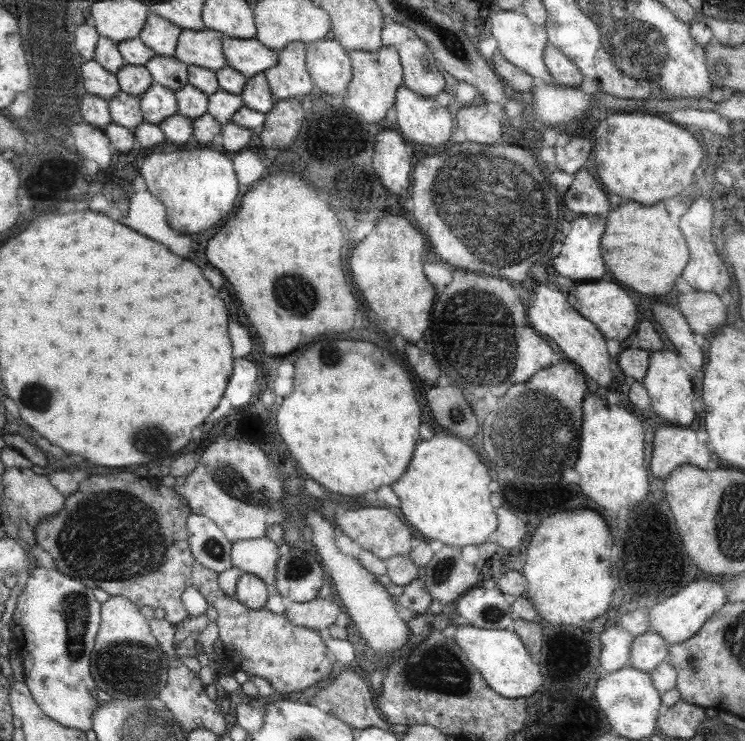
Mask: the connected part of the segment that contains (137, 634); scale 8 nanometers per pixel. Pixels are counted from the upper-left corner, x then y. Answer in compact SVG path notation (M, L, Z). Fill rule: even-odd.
M110 596L107 601L103 602L102 624L101 628L98 628L97 640L94 646L98 646L98 652L96 652L96 648L93 649L92 673L98 689L104 690L110 696L121 700L124 700L124 696L144 698L144 700L158 698L160 690L168 682L169 655L164 654L164 650L160 650L160 645L156 642L156 638L152 636L150 628L148 628L148 619L140 614L138 605L134 606L133 601L124 596Z

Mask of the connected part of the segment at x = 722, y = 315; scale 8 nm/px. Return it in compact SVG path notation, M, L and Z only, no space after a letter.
M693 292L679 294L679 307L690 328L698 334L712 336L726 325L728 302L714 292Z

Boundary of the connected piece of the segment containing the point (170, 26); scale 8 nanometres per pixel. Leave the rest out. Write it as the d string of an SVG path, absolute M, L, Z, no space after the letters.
M152 12L139 38L154 50L156 55L174 57L176 56L177 42L183 30L172 21Z

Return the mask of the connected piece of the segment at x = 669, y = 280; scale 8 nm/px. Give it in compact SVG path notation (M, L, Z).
M628 202L616 210L611 210L606 215L606 236L602 236L602 256L606 256L606 264L610 264L610 272L616 274L616 280L630 286L634 292L652 296L652 294L668 294L674 286L674 280L682 274L690 256L688 256L688 248L684 242L684 234L680 232L680 228L676 228L670 220L670 214L666 212L664 202L662 204L653 204L646 206L638 204L638 202Z

